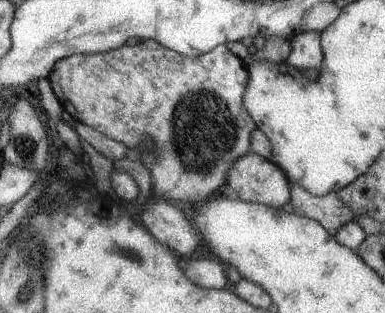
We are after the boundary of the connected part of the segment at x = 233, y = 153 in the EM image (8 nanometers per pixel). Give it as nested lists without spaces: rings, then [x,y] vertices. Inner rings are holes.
[[[141,39],[137,44],[133,46],[120,45],[116,50],[108,50],[108,52],[102,52],[102,54],[76,54],[76,56],[67,56],[63,59],[57,60],[47,79],[50,83],[50,88],[53,89],[54,96],[60,103],[62,110],[69,112],[70,116],[76,121],[85,123],[86,126],[93,128],[114,140],[123,142],[128,149],[139,148],[140,160],[146,164],[151,176],[150,188],[152,193],[162,196],[166,202],[189,210],[192,205],[200,203],[200,200],[206,201],[206,198],[210,194],[214,194],[220,185],[225,182],[225,174],[228,167],[231,166],[233,160],[236,160],[238,156],[243,155],[250,144],[250,133],[255,129],[251,116],[246,112],[243,107],[243,92],[247,85],[248,71],[246,64],[242,60],[237,59],[229,50],[225,44],[213,46],[208,52],[204,54],[187,57],[173,50],[164,48],[158,41],[152,39]],[[145,134],[148,134],[154,142],[154,150],[150,152],[149,145],[138,144],[138,141]]]

